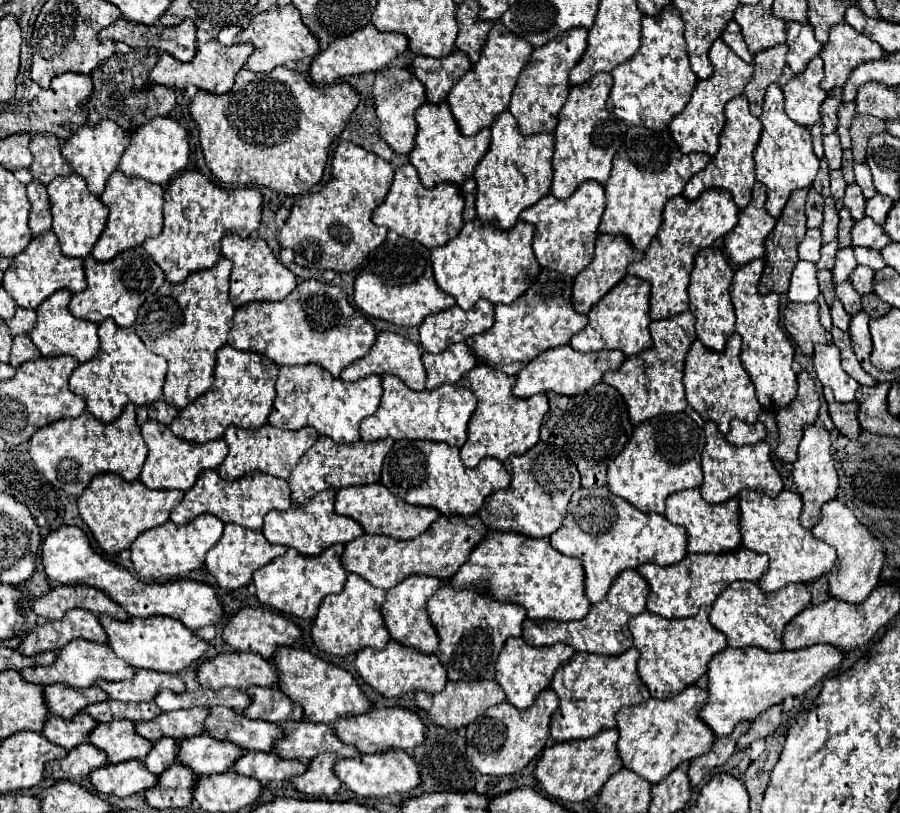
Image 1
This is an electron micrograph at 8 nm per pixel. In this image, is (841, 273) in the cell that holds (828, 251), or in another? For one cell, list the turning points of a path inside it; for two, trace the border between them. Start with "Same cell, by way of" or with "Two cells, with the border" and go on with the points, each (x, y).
Two cells, with the border (832, 271), (835, 267), (836, 255), (838, 254), (838, 251), (840, 249)

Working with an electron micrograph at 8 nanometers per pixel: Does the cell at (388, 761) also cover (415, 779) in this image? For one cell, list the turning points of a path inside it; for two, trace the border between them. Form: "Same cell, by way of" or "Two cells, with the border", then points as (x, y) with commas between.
Same cell, by way of (409, 777)

